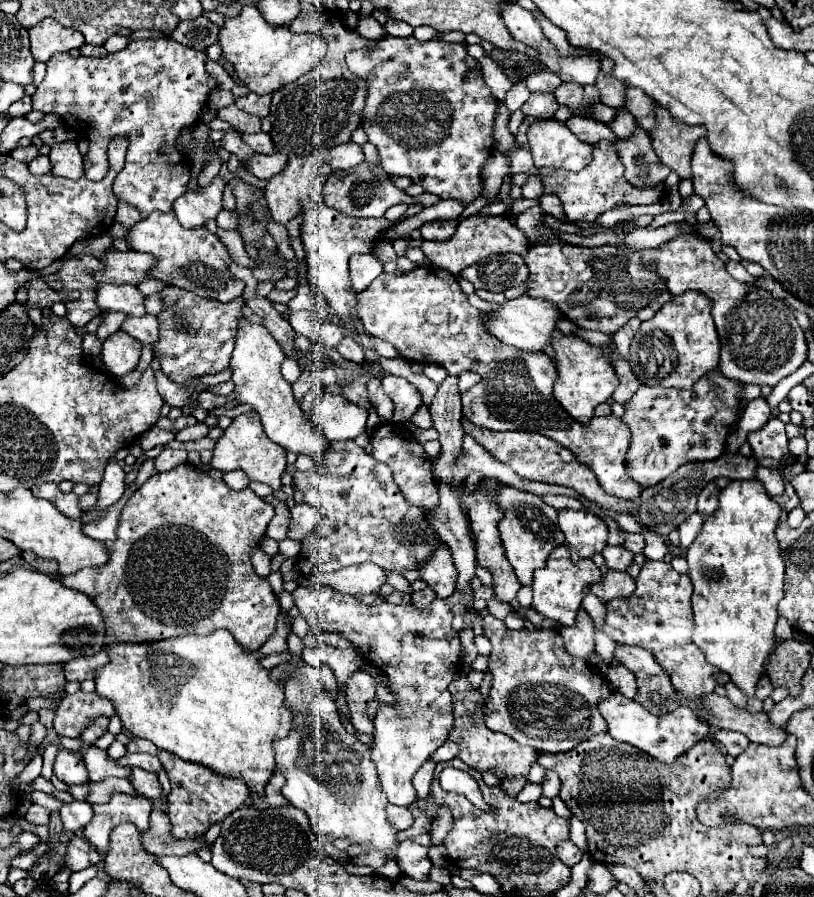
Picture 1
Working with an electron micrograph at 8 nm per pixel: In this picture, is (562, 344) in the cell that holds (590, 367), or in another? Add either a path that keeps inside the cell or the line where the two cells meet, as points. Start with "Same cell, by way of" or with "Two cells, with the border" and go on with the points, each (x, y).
Same cell, by way of (577, 359)

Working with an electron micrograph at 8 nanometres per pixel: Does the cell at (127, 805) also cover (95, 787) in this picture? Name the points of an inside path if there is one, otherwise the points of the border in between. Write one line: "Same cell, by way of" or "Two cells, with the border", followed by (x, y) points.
Two cells, with the border (92, 805), (109, 802), (109, 799), (115, 793), (129, 794), (130, 796), (137, 795)

